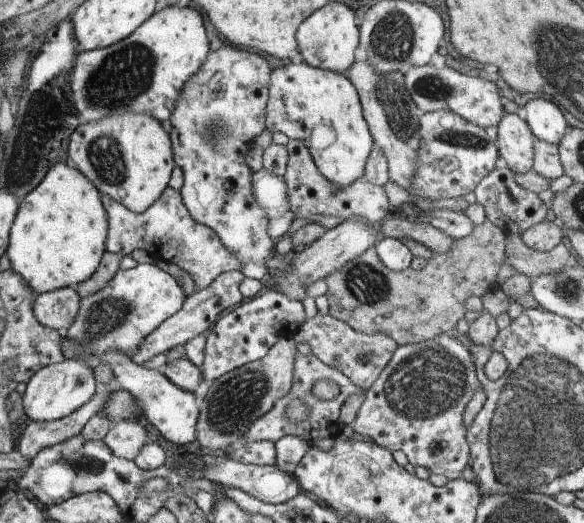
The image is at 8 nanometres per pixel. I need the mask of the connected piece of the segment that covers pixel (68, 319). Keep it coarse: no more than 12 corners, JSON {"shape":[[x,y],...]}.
{"shape":[[73,286],[41,293],[38,321],[60,332],[74,324],[81,297]]}

